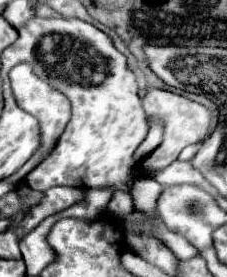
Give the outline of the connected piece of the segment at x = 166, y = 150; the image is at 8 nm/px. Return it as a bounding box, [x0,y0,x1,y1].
[133,89,211,175]

